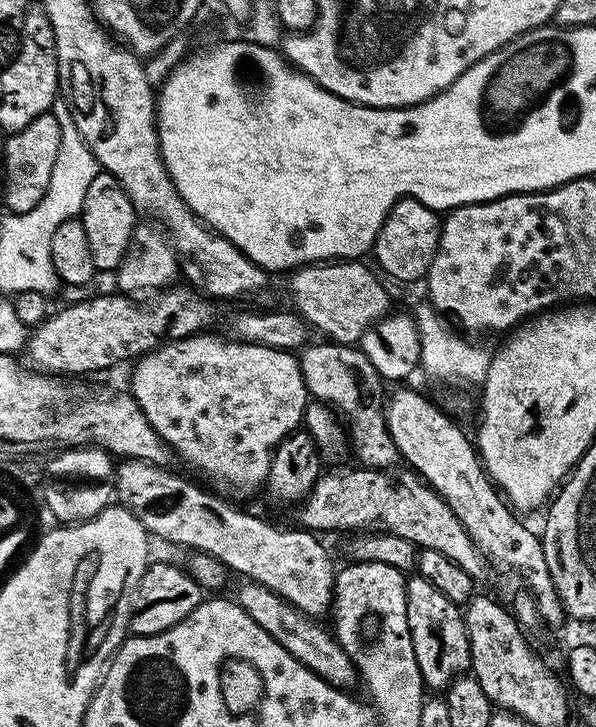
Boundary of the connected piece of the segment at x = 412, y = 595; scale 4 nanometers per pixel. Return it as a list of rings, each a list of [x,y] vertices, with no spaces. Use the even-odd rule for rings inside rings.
[[[419,574],[409,575],[402,591],[406,594],[406,619],[410,626],[410,639],[418,670],[429,689],[447,689],[456,677],[465,675],[471,669],[465,613]]]

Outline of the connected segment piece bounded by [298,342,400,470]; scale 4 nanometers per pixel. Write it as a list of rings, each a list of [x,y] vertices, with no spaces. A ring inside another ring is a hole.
[[[335,342],[309,343],[300,348],[298,359],[304,385],[313,401],[344,411],[346,434],[350,436],[352,452],[361,467],[372,469],[393,469],[399,463],[399,452],[390,438],[385,424],[384,398],[380,388],[384,382],[364,351],[358,346],[337,344]],[[348,419],[348,424],[347,420]]]

